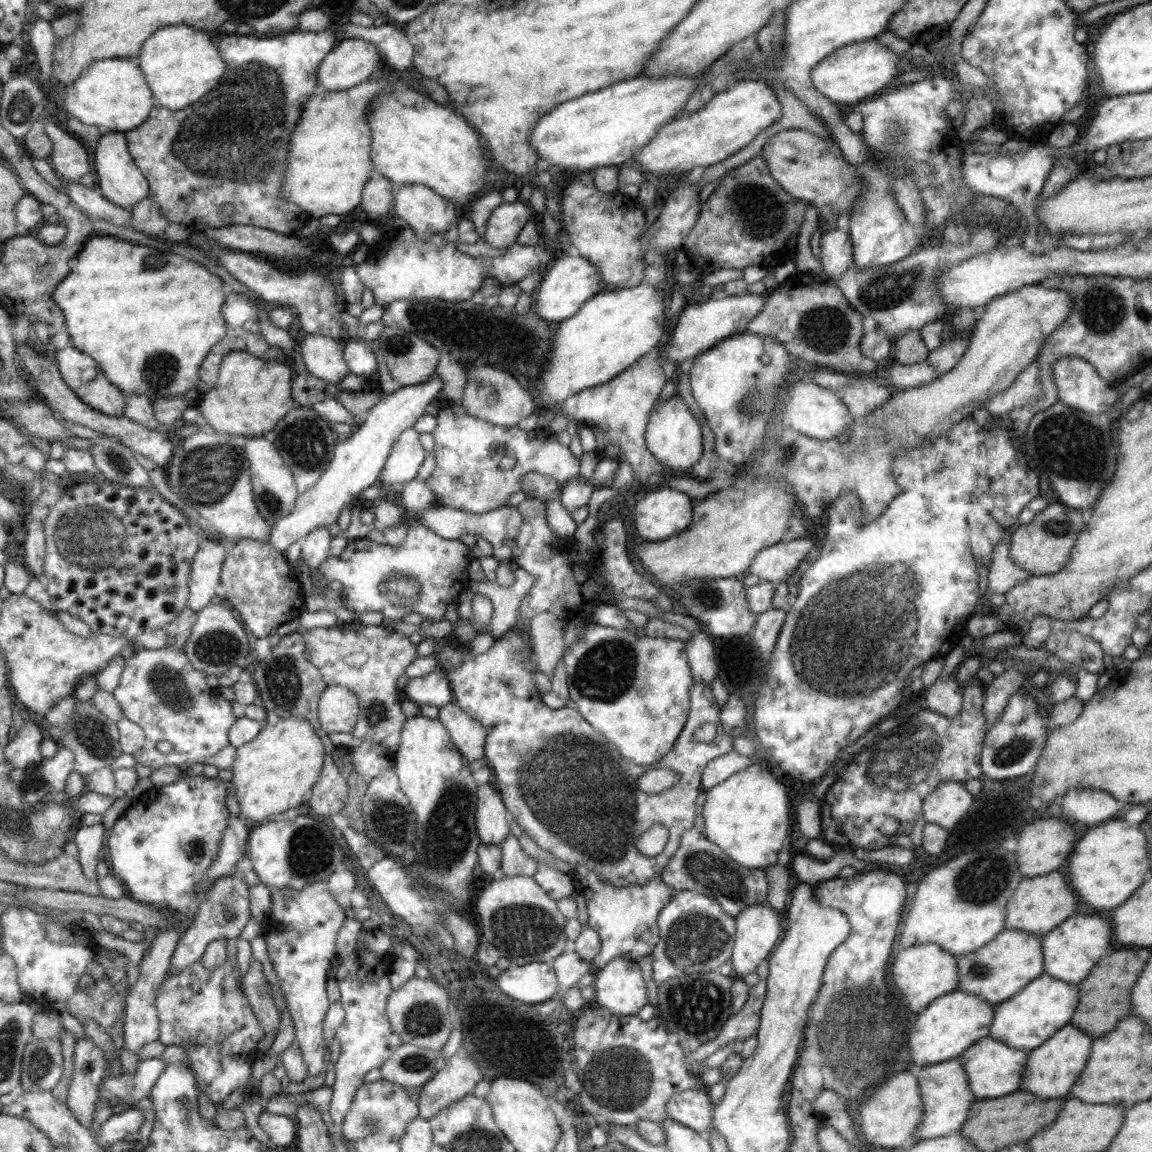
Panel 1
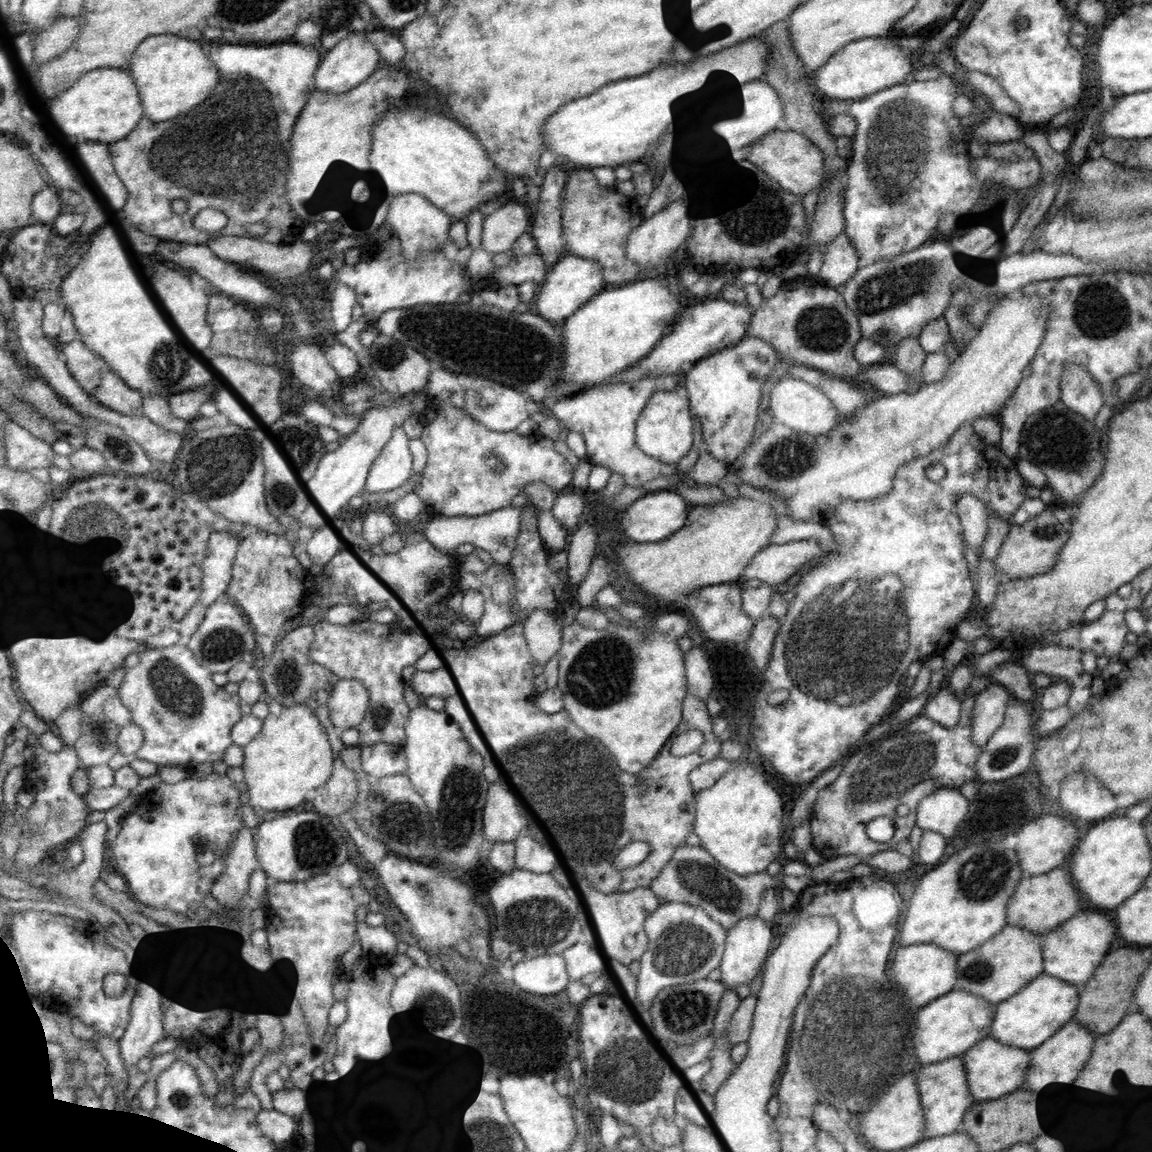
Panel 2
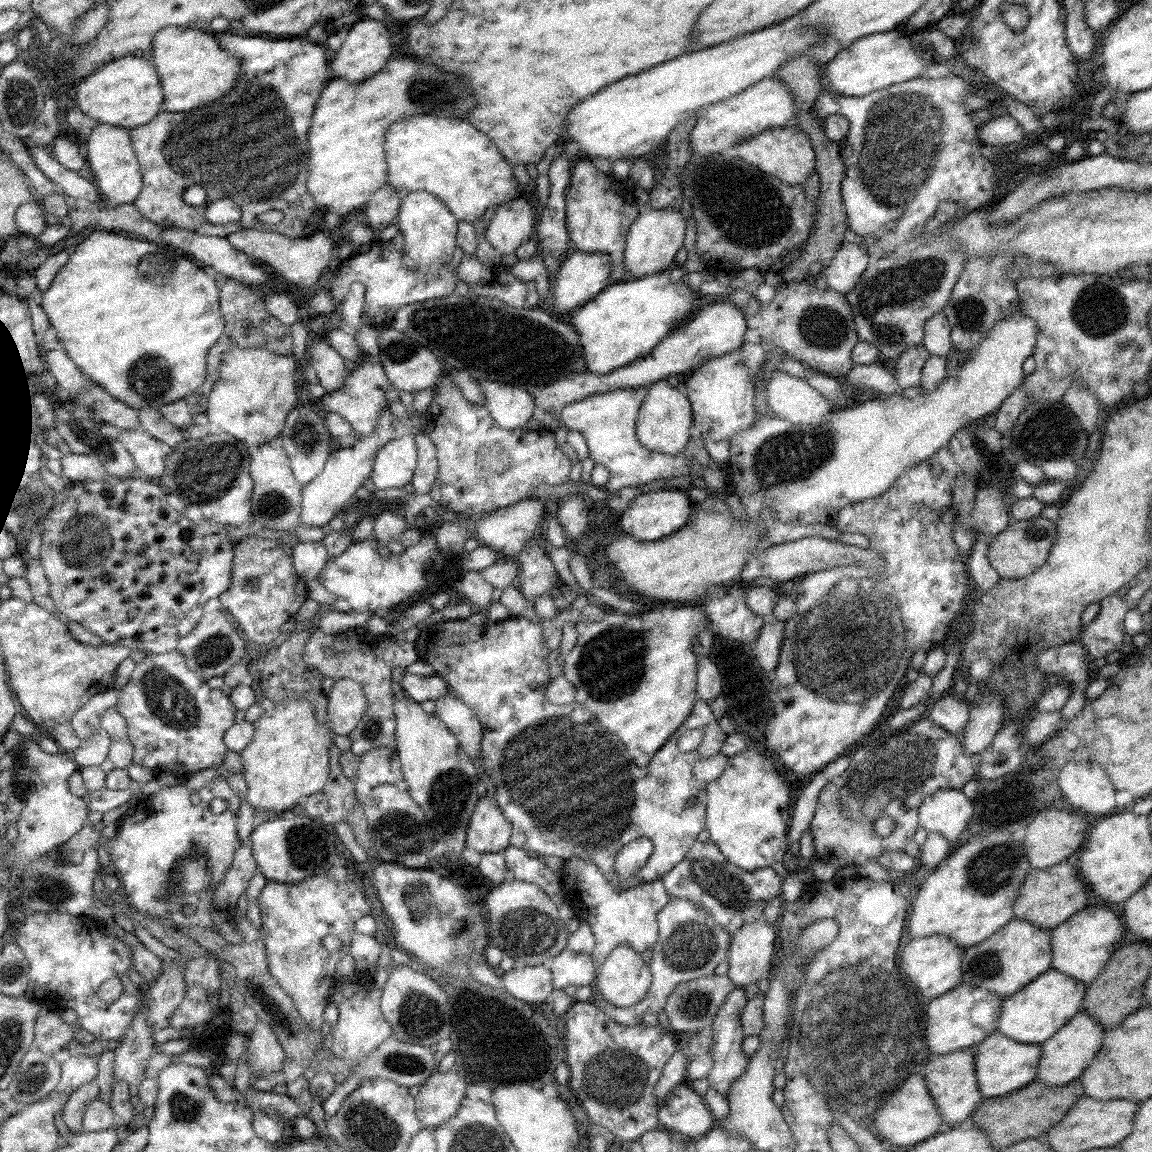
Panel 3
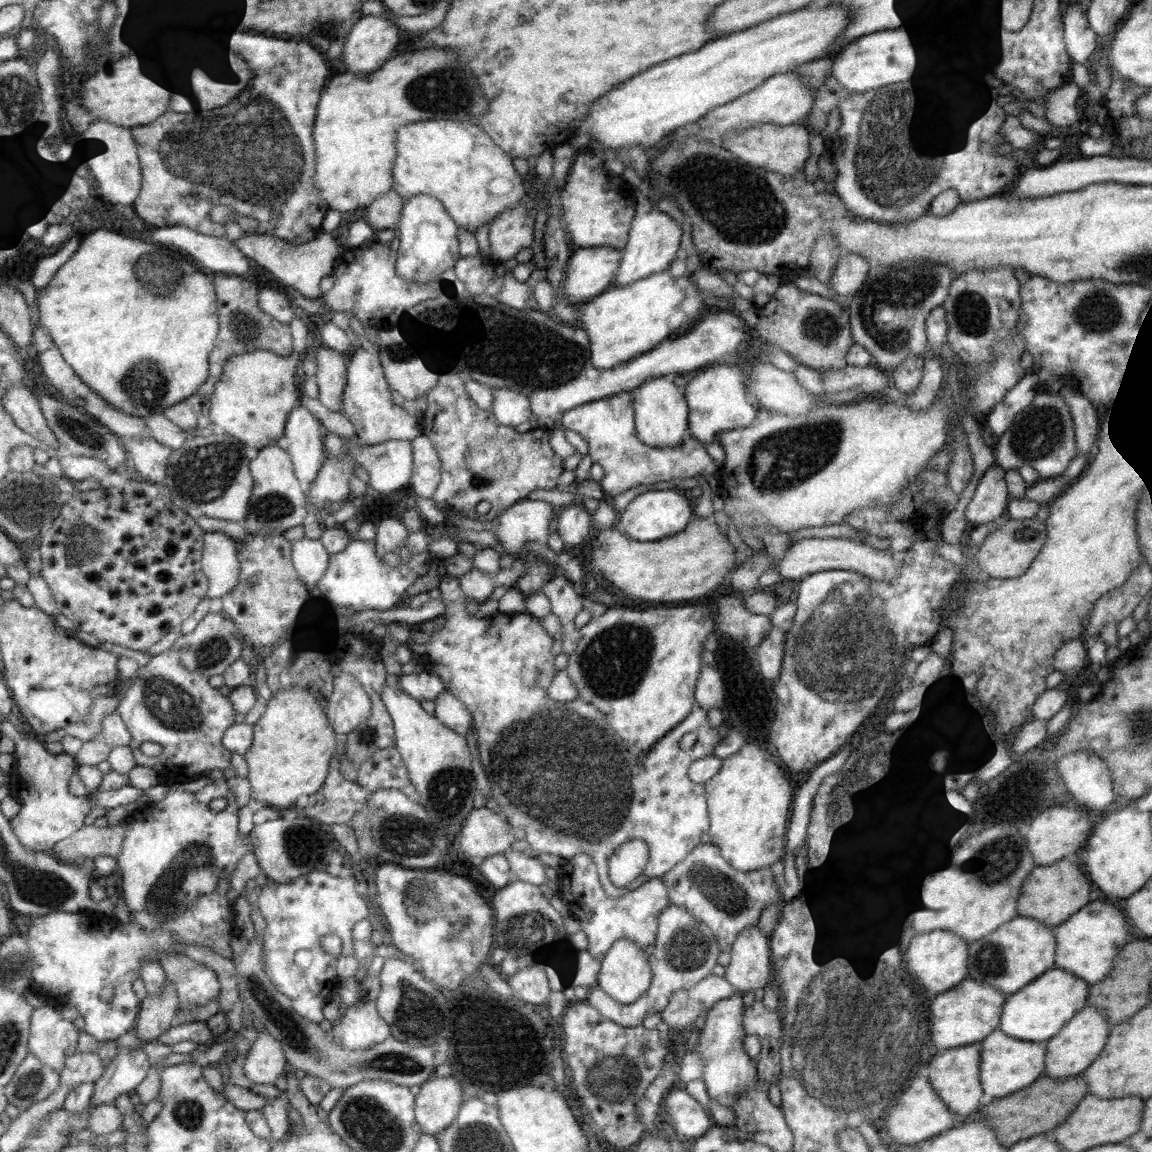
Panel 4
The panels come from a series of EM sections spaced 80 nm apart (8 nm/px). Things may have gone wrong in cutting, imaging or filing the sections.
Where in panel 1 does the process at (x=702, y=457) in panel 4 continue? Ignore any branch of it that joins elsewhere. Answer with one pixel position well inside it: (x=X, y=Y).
(x=617, y=412)

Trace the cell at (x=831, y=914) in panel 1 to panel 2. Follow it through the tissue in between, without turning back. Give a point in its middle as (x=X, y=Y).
(x=740, y=1128)

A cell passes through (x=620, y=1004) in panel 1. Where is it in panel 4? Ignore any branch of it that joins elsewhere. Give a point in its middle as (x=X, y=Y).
(x=624, y=974)

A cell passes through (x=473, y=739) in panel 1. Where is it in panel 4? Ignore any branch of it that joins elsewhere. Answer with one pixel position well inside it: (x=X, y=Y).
(x=454, y=715)

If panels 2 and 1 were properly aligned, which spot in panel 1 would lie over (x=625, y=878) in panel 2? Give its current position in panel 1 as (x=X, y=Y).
(x=637, y=870)

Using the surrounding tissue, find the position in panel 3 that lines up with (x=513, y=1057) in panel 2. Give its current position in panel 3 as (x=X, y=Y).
(x=503, y=1064)

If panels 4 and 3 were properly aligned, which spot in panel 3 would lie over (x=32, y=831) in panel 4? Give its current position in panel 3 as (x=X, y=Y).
(x=32, y=831)

